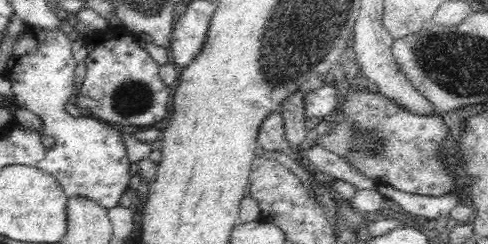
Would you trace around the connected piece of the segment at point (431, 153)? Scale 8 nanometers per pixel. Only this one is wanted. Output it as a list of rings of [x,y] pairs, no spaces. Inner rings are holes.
[[[351,91],[349,93],[349,101],[347,101],[344,107],[345,111],[335,119],[337,127],[333,127],[333,133],[330,133],[327,137],[323,137],[321,143],[317,144],[323,145],[327,150],[334,151],[339,156],[343,157],[343,155],[346,155],[348,159],[346,158],[345,161],[350,160],[350,165],[362,171],[365,175],[372,177],[378,185],[379,183],[391,184],[395,188],[401,189],[401,191],[417,195],[442,196],[449,192],[451,185],[453,185],[453,176],[447,174],[443,168],[443,163],[437,160],[437,151],[439,151],[441,141],[445,139],[447,131],[445,131],[443,122],[437,116],[414,114],[395,105],[393,101],[379,95],[379,93],[377,97],[373,98],[372,93],[359,93],[359,91],[355,91],[355,93]],[[355,129],[357,131],[367,129],[367,131],[374,131],[374,133],[378,131],[378,135],[384,137],[383,143],[386,150],[379,156],[368,154],[368,150],[364,152],[353,151],[353,147],[351,146],[351,131],[355,131]]]

